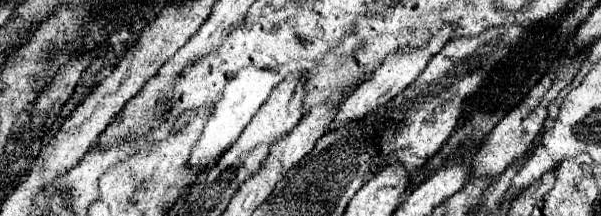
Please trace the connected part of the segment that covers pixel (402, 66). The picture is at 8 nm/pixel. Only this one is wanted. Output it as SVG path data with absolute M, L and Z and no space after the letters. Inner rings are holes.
M445 25L443 29L439 29L439 31L433 35L433 39L431 39L431 43L429 43L427 47L415 49L415 51L411 51L411 53L397 51L397 53L389 55L389 57L385 59L385 63L373 73L373 77L371 77L369 81L361 83L349 97L345 97L345 99L341 101L341 105L337 107L337 115L335 115L333 125L331 125L329 131L335 131L337 127L343 127L343 125L349 123L349 121L365 119L367 115L371 115L373 111L377 111L379 105L383 105L385 101L389 101L391 97L395 97L399 91L403 91L403 89L405 89L405 87L407 87L407 85L425 69L427 61L429 61L435 53L439 53L439 51L443 49L443 45L449 41L449 37L451 37L451 27Z

